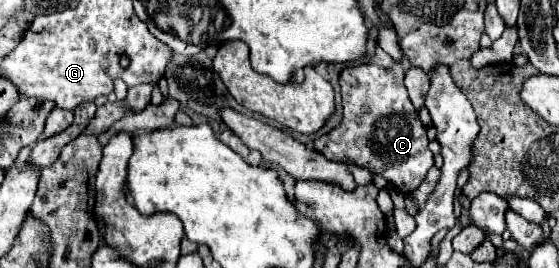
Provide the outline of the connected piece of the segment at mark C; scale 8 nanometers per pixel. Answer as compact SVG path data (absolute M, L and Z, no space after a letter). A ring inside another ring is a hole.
M375 44L371 62L345 68L339 74L343 118L329 134L315 140L315 150L333 162L353 160L375 170L401 194L411 194L433 168L433 152L427 148L427 130L403 86L403 74L403 62L393 60L379 44Z

